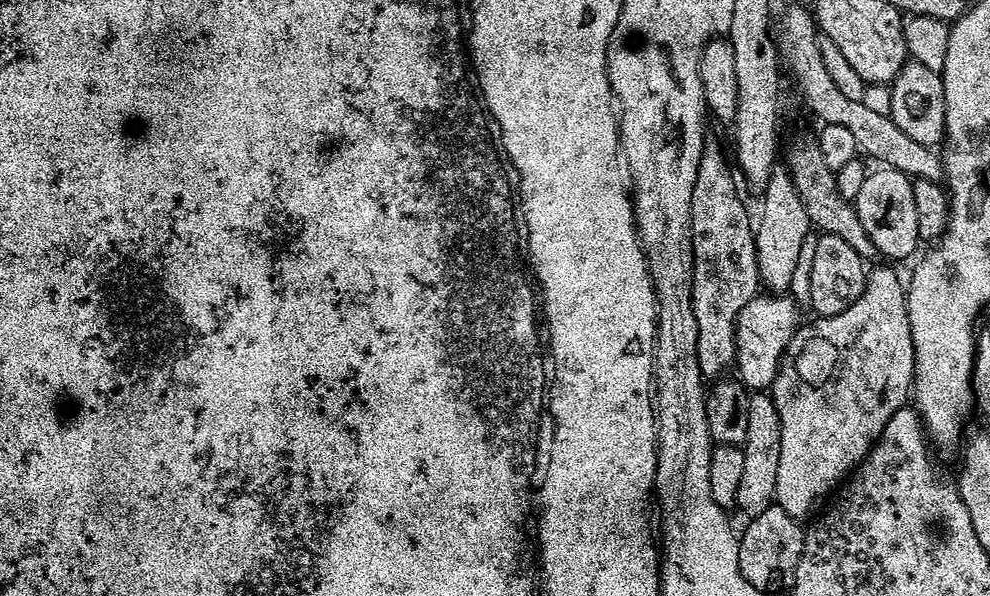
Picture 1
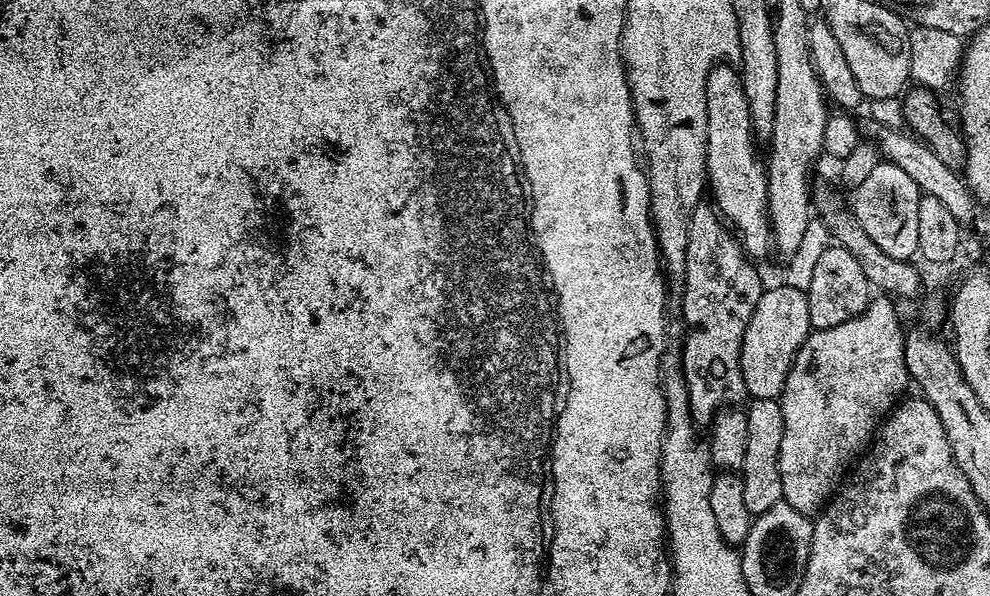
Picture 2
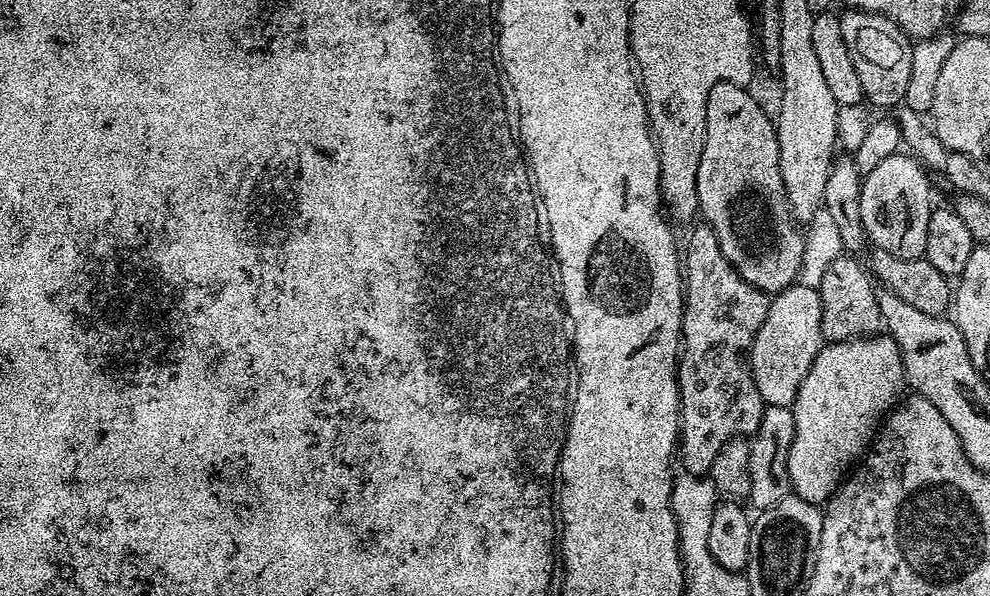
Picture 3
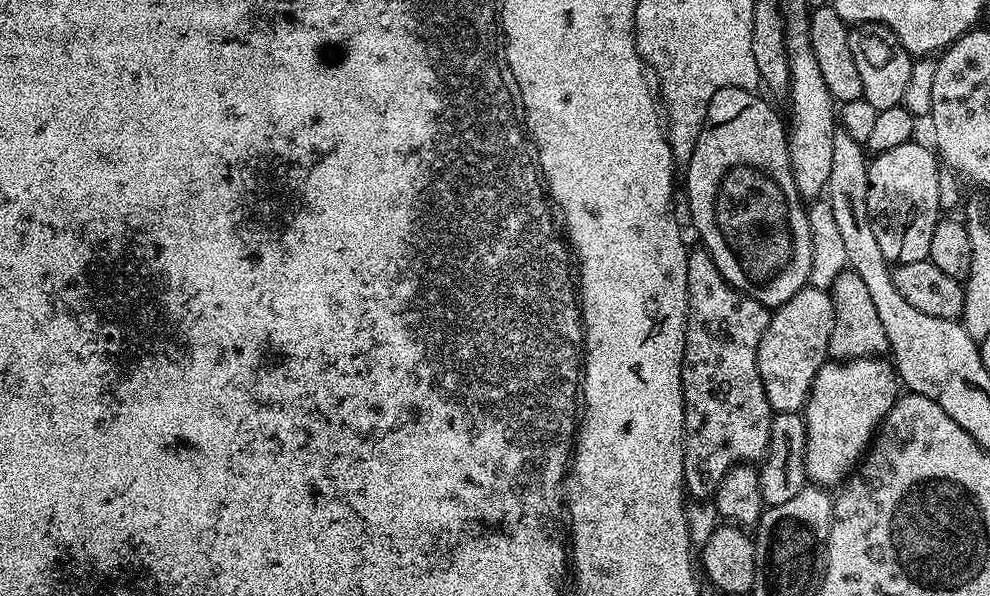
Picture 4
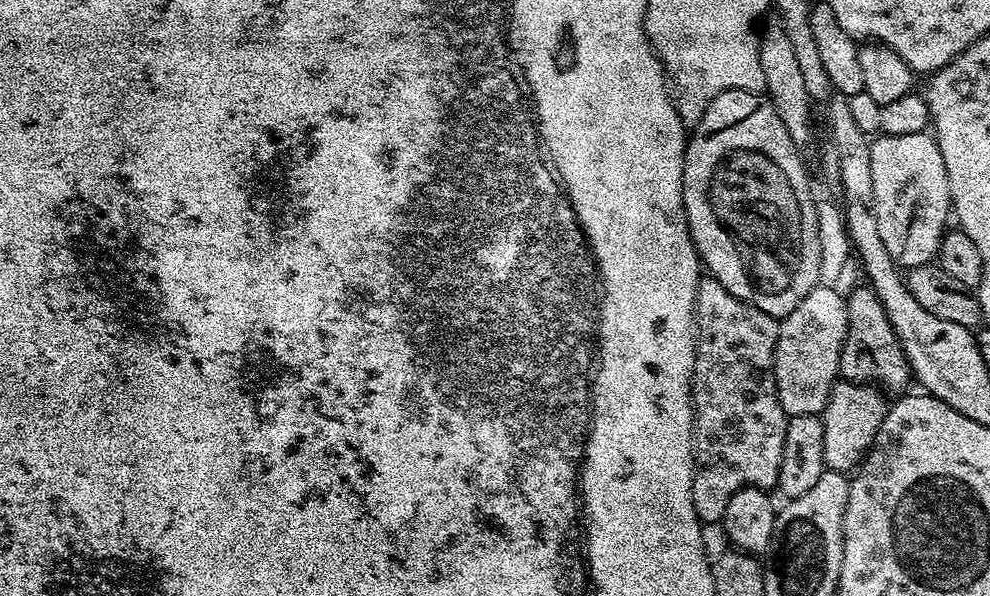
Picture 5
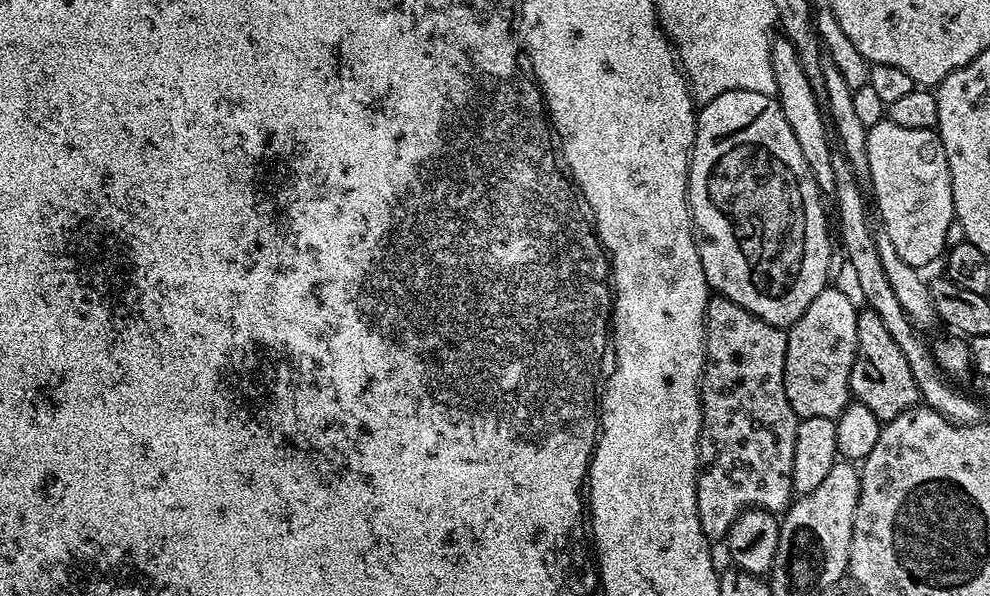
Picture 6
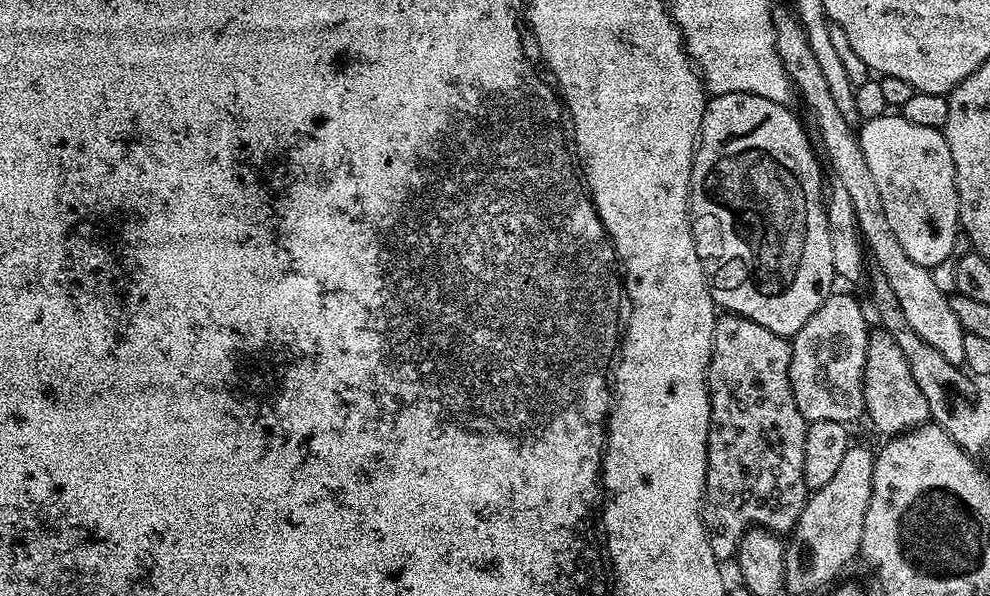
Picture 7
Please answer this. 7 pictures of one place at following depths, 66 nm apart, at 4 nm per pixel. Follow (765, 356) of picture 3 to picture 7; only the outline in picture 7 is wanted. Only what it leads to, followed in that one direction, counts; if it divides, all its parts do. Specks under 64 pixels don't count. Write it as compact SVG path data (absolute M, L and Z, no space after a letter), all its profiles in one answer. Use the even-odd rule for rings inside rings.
M839 292L828 296L810 322L791 337L790 386L805 420L838 422L848 426L851 420L865 415L864 367L870 323L859 302Z

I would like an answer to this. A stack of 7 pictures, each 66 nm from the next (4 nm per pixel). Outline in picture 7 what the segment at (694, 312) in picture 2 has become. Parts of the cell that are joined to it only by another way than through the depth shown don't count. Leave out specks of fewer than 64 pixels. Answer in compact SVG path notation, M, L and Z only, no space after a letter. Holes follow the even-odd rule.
M731 314L717 315L714 338L712 339L712 357L708 363L710 430L708 431L708 469L706 470L706 486L704 487L704 526L708 530L708 541L714 550L716 559L721 562L731 561L735 557L744 533L753 526L768 529L775 534L791 533L792 527L798 522L798 518L808 501L810 489L804 477L804 463L806 462L806 434L809 421L805 420L798 410L798 402L794 400L790 386L791 357L791 343L785 337L774 334L774 330L766 330L766 326L758 326L758 322L750 322L750 318Z

